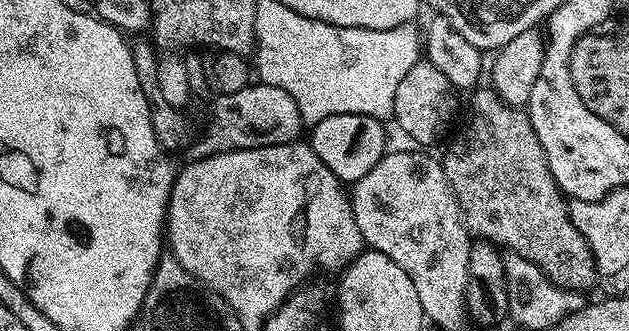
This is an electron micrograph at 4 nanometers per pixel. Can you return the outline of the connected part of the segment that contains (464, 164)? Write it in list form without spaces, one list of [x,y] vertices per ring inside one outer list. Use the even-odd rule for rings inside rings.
[[[491,85],[480,86],[470,95],[472,97],[465,117],[452,137],[445,155],[441,157],[446,179],[449,181],[454,195],[458,199],[459,211],[462,213],[463,223],[466,225],[467,231],[478,239],[487,239],[490,243],[494,243],[496,247],[506,249],[512,255],[520,255],[529,261],[533,261],[533,265],[540,267],[545,273],[545,277],[549,277],[549,281],[553,281],[559,287],[565,288],[566,291],[590,292],[590,287],[594,288],[597,283],[595,258],[591,255],[591,250],[585,241],[585,237],[581,237],[581,233],[576,229],[569,217],[567,212],[568,200],[565,198],[563,190],[557,185],[553,173],[549,173],[549,165],[545,161],[545,149],[541,149],[541,141],[537,141],[537,133],[533,133],[533,121],[527,116],[527,112],[523,107],[514,107],[511,104],[507,104]]]

